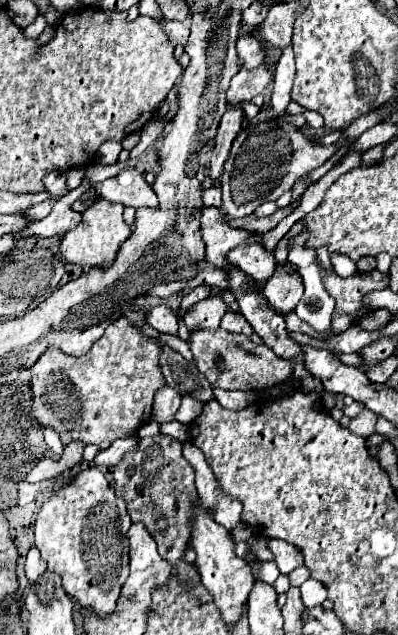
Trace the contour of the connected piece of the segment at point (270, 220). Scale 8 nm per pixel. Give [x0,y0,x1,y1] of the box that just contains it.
[226,199,300,233]

